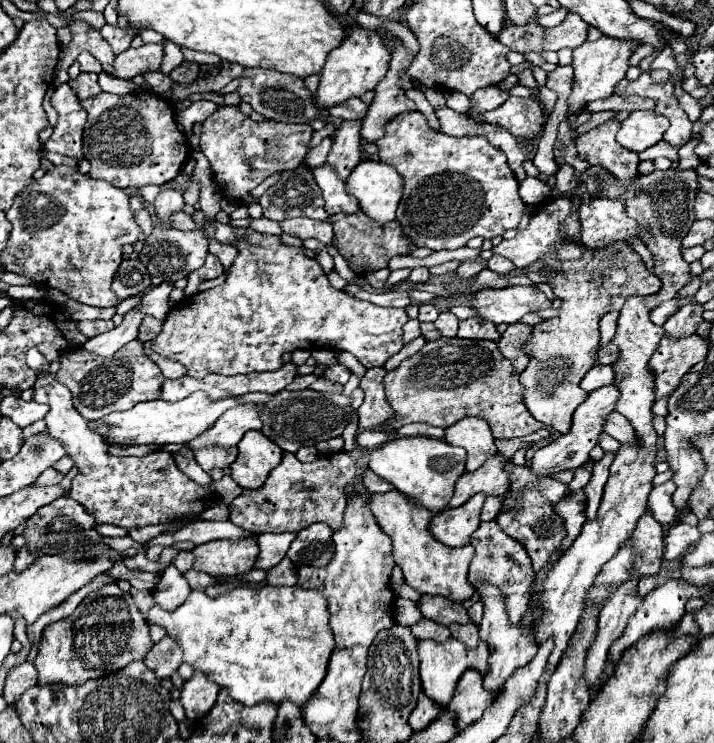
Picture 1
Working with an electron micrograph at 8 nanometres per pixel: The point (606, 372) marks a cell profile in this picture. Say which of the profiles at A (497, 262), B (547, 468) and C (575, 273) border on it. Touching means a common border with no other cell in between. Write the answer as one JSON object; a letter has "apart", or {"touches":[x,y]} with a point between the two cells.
{"A":"apart","B":{"touches":[601,387]},"C":{"touches":[583,378]}}

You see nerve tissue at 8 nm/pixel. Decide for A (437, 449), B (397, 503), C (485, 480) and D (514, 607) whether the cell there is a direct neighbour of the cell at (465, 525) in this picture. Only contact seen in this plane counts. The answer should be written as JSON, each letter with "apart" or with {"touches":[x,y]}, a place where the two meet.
{"A":{"touches":[440,511]},"B":{"touches":[441,541]},"C":{"touches":[469,499]},"D":{"touches":[475,532]}}

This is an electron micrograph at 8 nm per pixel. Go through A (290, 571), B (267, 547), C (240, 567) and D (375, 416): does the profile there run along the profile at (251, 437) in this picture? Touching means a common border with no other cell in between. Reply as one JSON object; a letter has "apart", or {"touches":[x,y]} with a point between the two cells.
{"A":"apart","B":"apart","C":"apart","D":"apart"}

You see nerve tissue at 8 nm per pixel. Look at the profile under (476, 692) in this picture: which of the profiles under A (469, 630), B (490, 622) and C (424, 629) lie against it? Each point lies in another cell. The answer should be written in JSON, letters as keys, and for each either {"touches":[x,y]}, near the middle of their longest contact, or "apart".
{"A":"apart","B":{"touches":[486,689]},"C":"apart"}

